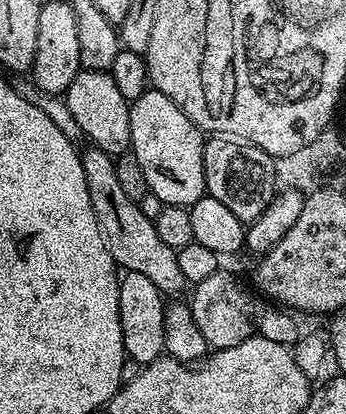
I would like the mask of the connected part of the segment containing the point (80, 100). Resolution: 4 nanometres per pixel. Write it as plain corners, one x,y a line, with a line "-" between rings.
80,70
63,94
64,101
81,126
85,140
110,156
123,155
132,146
130,137
130,100
122,97
114,77
107,71

